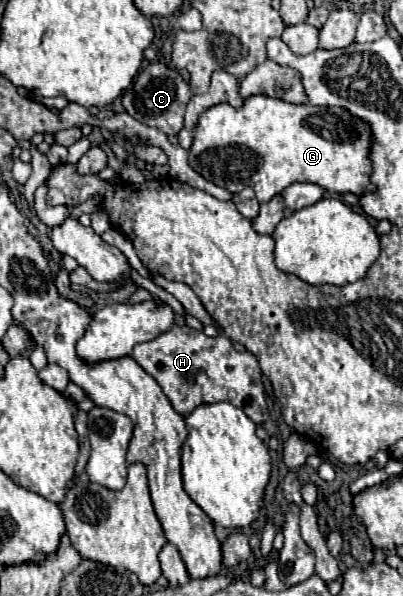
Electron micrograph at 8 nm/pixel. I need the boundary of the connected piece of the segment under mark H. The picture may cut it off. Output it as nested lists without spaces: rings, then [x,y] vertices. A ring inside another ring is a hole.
[[[174,325],[168,333],[162,333],[154,341],[136,345],[132,357],[148,375],[158,381],[172,407],[180,415],[192,413],[200,403],[228,401],[240,407],[254,423],[262,423],[268,417],[262,371],[256,357],[248,351],[236,351],[226,335],[206,337],[202,331],[196,331],[188,325]]]

